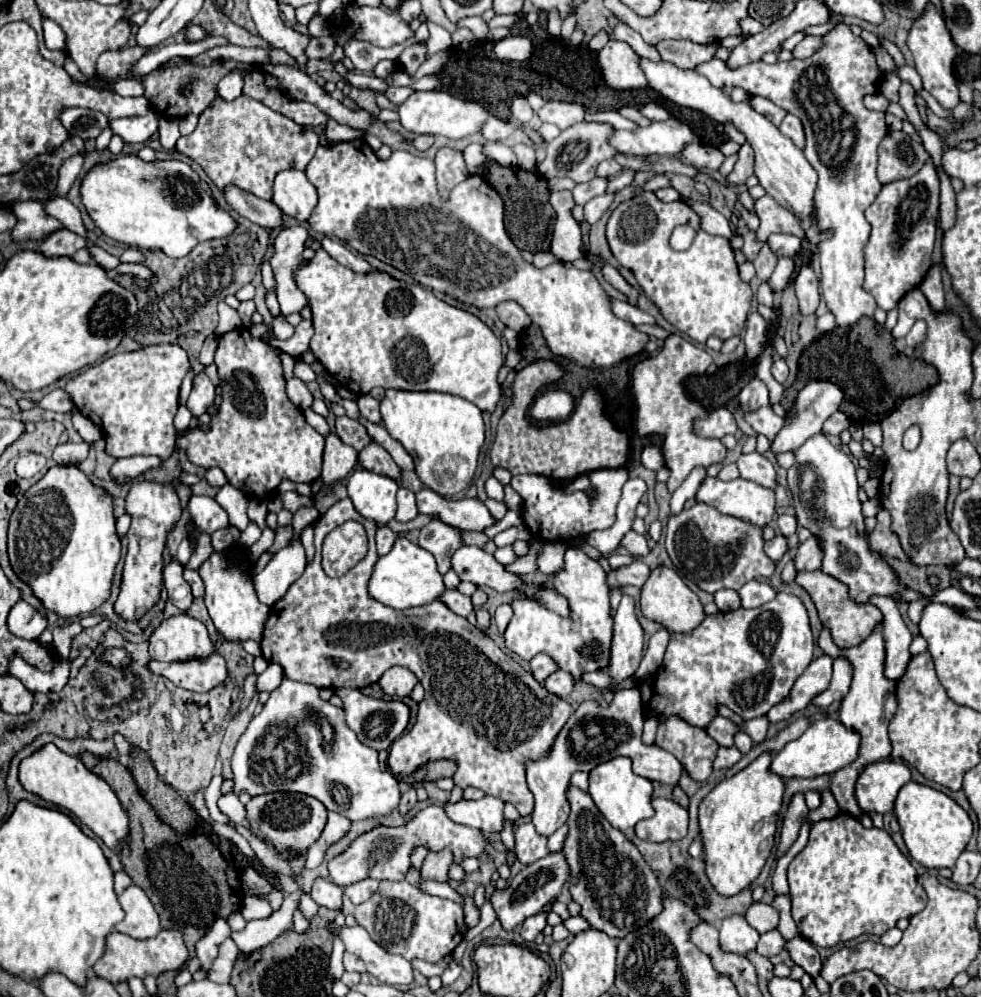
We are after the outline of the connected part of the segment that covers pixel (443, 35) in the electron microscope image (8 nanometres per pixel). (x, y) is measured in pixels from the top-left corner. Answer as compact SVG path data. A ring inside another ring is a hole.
M428 22L429 38L427 40L427 59L436 52L452 46L452 36L444 28Z

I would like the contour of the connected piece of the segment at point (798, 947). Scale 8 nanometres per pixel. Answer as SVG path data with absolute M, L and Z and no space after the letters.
M797 935L795 939L791 939L791 941L785 943L785 949L789 951L791 959L793 959L799 967L803 967L805 973L811 975L811 979L817 979L817 975L819 975L819 971L821 971L821 959L819 959L817 949L815 949L811 943L807 943L803 937Z

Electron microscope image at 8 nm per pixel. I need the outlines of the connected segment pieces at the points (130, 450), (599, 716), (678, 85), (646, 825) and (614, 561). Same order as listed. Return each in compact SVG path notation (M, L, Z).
M155 345L143 347L133 353L113 355L87 371L79 373L71 381L67 381L65 391L73 399L75 407L81 415L89 417L105 435L105 453L119 459L131 455L155 455L161 461L167 461L175 451L175 429L173 417L179 407L179 387L183 377L189 371L187 353L179 345Z
M635 687L615 693L611 705L607 707L601 707L597 701L583 701L579 709L563 725L547 755L537 761L531 759L525 761L527 785L535 797L535 809L531 817L539 835L549 837L567 821L569 801L565 793L567 793L567 783L575 771L591 771L599 763L623 755L633 761L633 773L645 779L667 783L667 785L675 785L679 781L683 773L681 763L661 747L645 745L641 741L643 721L645 721L643 703L639 703L639 691L635 691Z
M639 57L639 67L645 73L649 87L661 93L665 99L677 103L679 107L701 111L707 117L711 117L715 123L721 123L721 125L731 123L735 129L739 129L745 135L745 141L755 151L755 175L759 183L765 187L765 191L771 197L775 197L779 205L787 207L789 211L795 211L795 215L799 215L801 219L807 219L807 239L811 243L817 245L819 239L827 237L827 233L819 233L817 221L811 217L815 211L813 207L813 193L815 193L815 183L817 183L815 169L807 163L803 151L795 147L795 143L791 143L791 139L787 139L767 117L757 113L747 101L745 103L731 101L731 97L723 89L713 87L703 75L699 75L693 69L679 69L673 63L667 63L667 61L655 63L645 57Z
M653 799L651 801L655 815L643 819L635 825L635 833L645 841L679 841L687 835L687 811L671 799Z
M613 553L607 557L611 569L619 569L619 567L625 567L625 565L631 565L635 561L633 555L619 555L619 553Z

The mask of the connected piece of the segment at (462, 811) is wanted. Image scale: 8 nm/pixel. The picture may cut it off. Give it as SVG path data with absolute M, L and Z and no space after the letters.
M485 797L479 801L459 801L445 803L447 817L455 823L475 827L483 833L501 833L503 831L503 801L495 797Z

